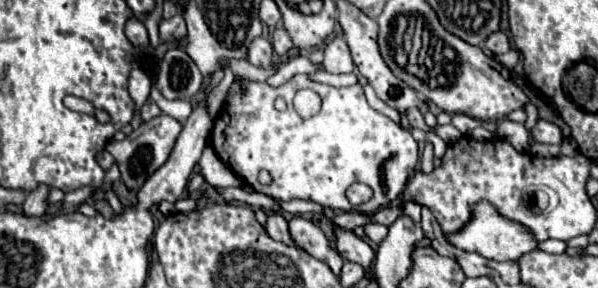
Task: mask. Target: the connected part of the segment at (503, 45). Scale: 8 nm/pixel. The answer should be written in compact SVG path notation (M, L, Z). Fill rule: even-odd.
M493 32L487 40L485 40L485 46L493 52L493 54L503 54L503 52L509 52L511 46L509 46L509 40L503 32Z

